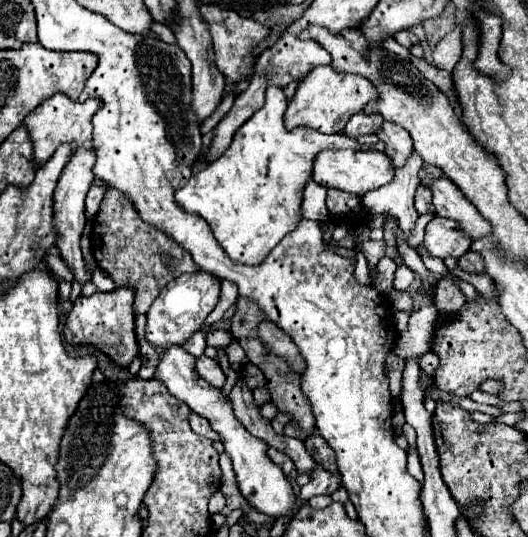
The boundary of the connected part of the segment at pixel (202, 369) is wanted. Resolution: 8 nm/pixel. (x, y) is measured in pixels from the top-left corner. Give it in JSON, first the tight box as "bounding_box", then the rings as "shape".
{"bounding_box":[197,356,225,388],"shape":[[[201,356],[197,358],[197,372],[203,380],[207,380],[209,384],[213,384],[215,388],[223,388],[225,384],[225,374],[221,370],[221,366],[217,364],[217,360],[213,358],[207,358],[207,356]]]}

